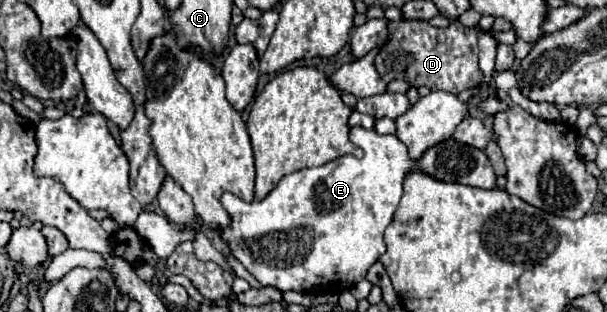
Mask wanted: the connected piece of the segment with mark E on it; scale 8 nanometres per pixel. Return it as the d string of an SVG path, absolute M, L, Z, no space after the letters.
M362 126L350 128L350 140L358 146L364 156L356 158L354 154L340 156L318 168L304 168L294 174L288 174L280 184L264 198L244 202L232 192L224 192L220 198L222 208L230 216L230 224L220 228L220 236L230 248L230 254L262 284L274 286L282 292L298 290L346 290L358 284L368 268L386 252L384 230L394 220L396 208L402 198L402 184L406 172L412 168L406 146L396 136L382 136L376 130L366 130Z

